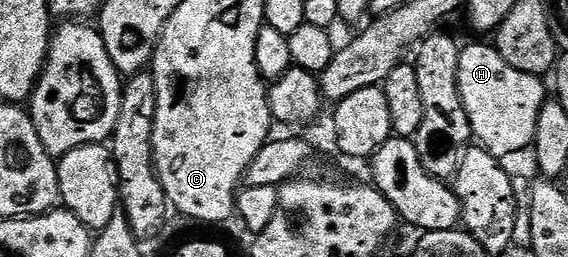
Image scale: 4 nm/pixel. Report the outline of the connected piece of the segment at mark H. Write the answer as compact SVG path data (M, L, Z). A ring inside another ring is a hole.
M492 44L465 45L459 55L459 91L463 99L463 107L469 116L476 144L486 149L492 157L505 159L512 153L521 153L530 148L535 135L535 127L539 123L539 111L547 100L544 80L531 75L527 71L515 71L503 55Z

